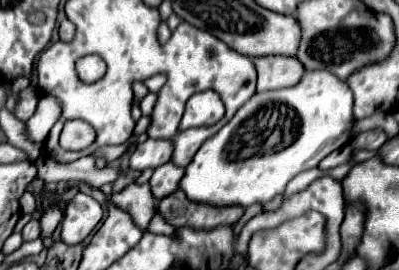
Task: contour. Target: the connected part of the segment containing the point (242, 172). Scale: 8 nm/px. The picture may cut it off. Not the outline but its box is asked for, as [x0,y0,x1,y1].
[179,70,353,208]

